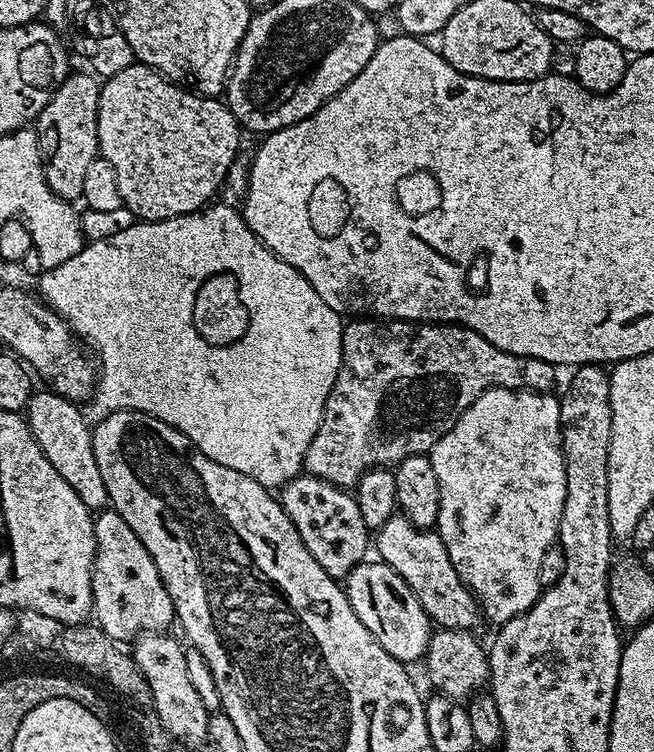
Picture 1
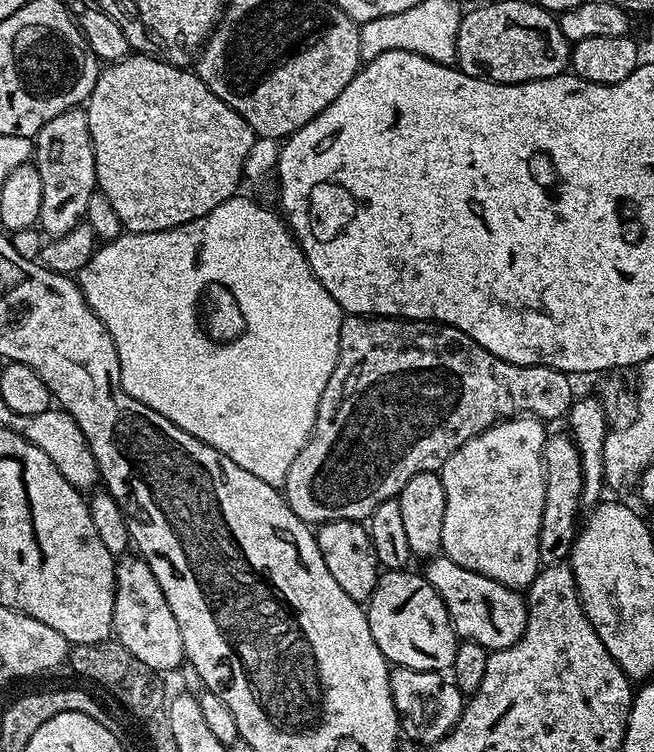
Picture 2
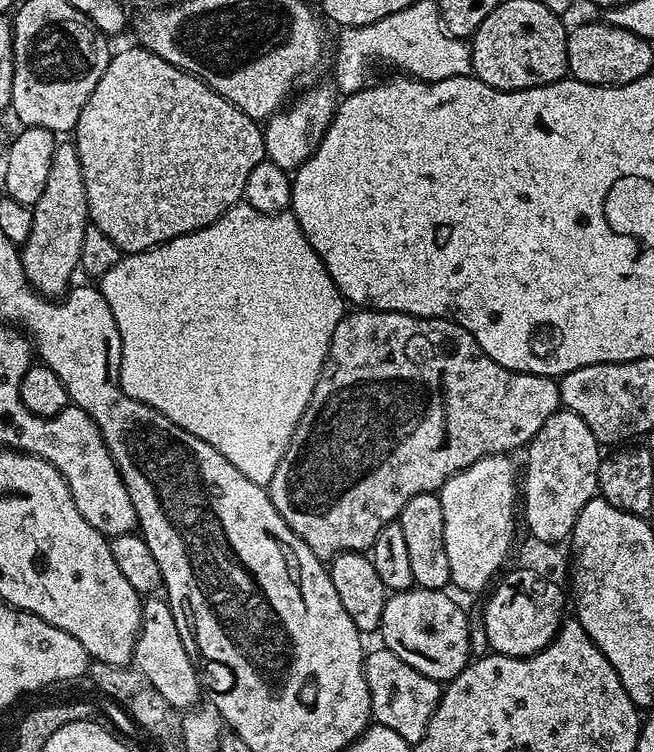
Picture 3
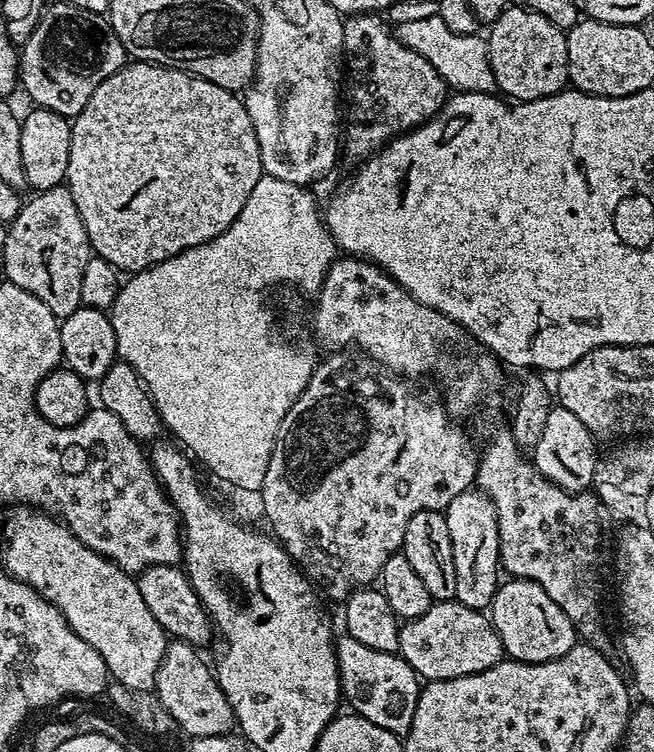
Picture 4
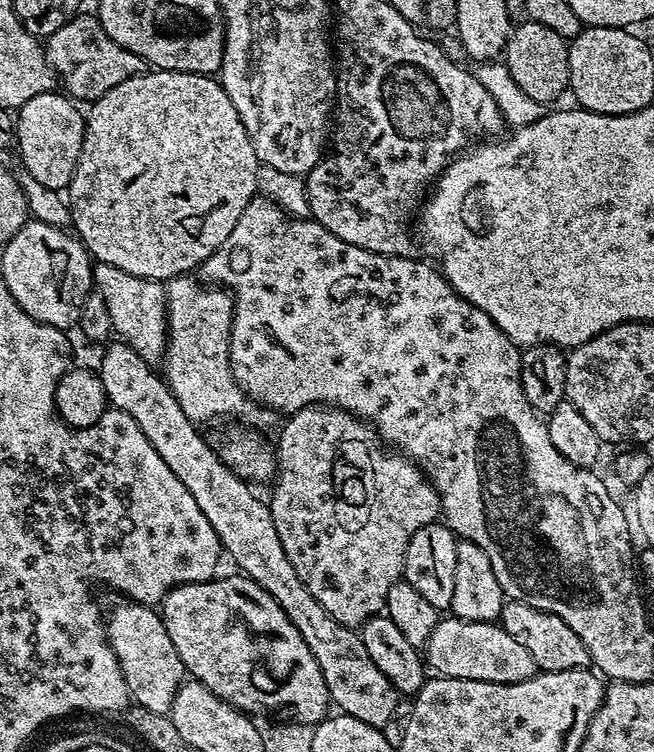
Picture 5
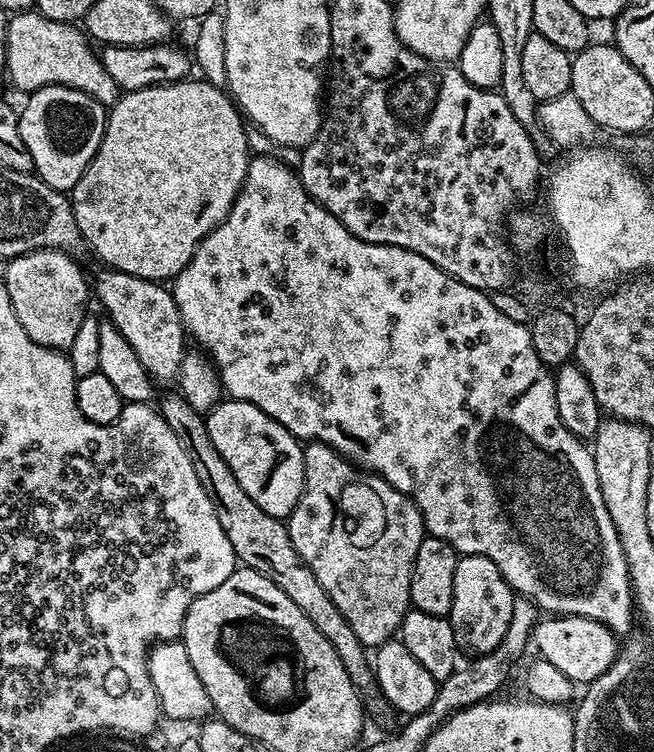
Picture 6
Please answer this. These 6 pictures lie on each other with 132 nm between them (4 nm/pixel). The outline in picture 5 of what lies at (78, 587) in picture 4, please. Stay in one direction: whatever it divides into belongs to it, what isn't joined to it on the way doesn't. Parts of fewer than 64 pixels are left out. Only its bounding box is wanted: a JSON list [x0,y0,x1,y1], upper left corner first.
[106,602,186,713]

